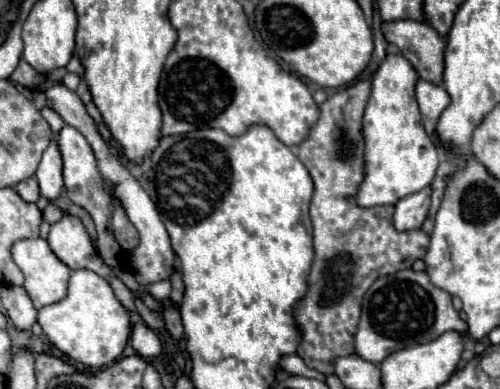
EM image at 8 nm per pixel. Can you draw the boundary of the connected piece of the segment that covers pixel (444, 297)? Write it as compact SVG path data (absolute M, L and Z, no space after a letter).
M401 270L391 276L381 276L373 282L363 298L363 314L355 334L357 356L381 364L389 354L407 346L435 340L447 330L467 332L467 324L451 304L451 294L433 286L425 272Z

